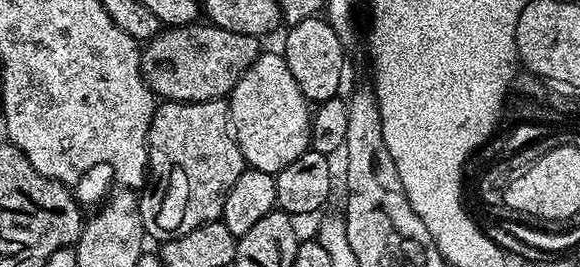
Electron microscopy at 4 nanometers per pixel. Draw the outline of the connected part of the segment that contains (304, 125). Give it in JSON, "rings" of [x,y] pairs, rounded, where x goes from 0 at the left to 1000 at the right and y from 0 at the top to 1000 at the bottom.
{"rings":[[[448,199],[422,258],[395,360],[395,457],[428,629],[479,655],[491,618],[505,618],[536,543],[533,378],[519,348],[486,202]]]}

